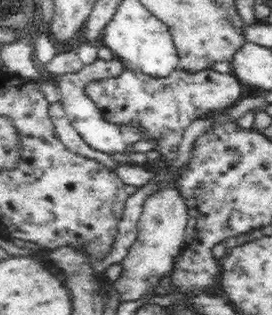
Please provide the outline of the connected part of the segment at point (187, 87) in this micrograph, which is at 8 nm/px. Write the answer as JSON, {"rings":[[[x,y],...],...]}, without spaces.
{"rings":[[[127,69],[115,79],[90,83],[86,87],[86,93],[94,100],[96,109],[106,121],[142,126],[146,132],[144,140],[157,139],[156,151],[171,162],[178,157],[179,144],[182,142],[184,130],[194,119],[206,117],[214,111],[228,109],[245,95],[244,87],[236,76],[230,72],[221,73],[214,69],[206,69],[198,73],[186,73],[181,69],[176,69],[168,77],[161,78],[150,77],[138,70]]]}

